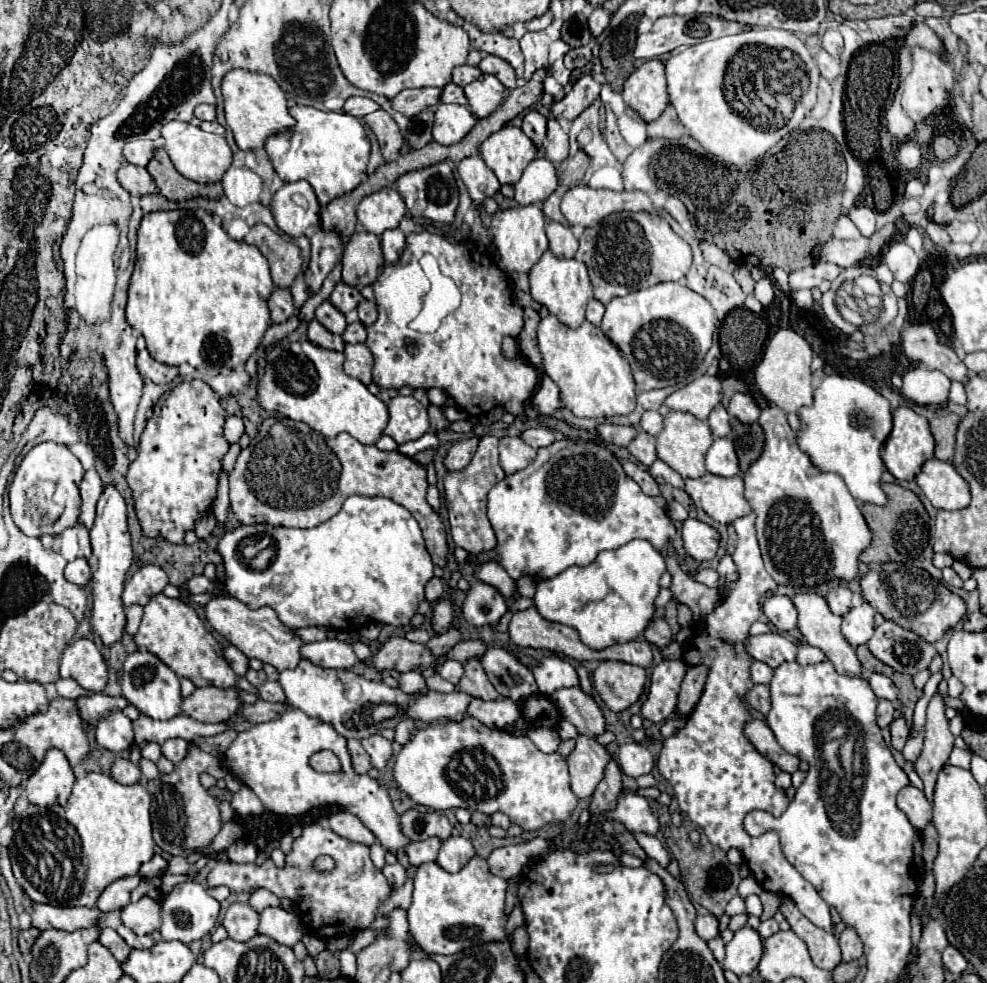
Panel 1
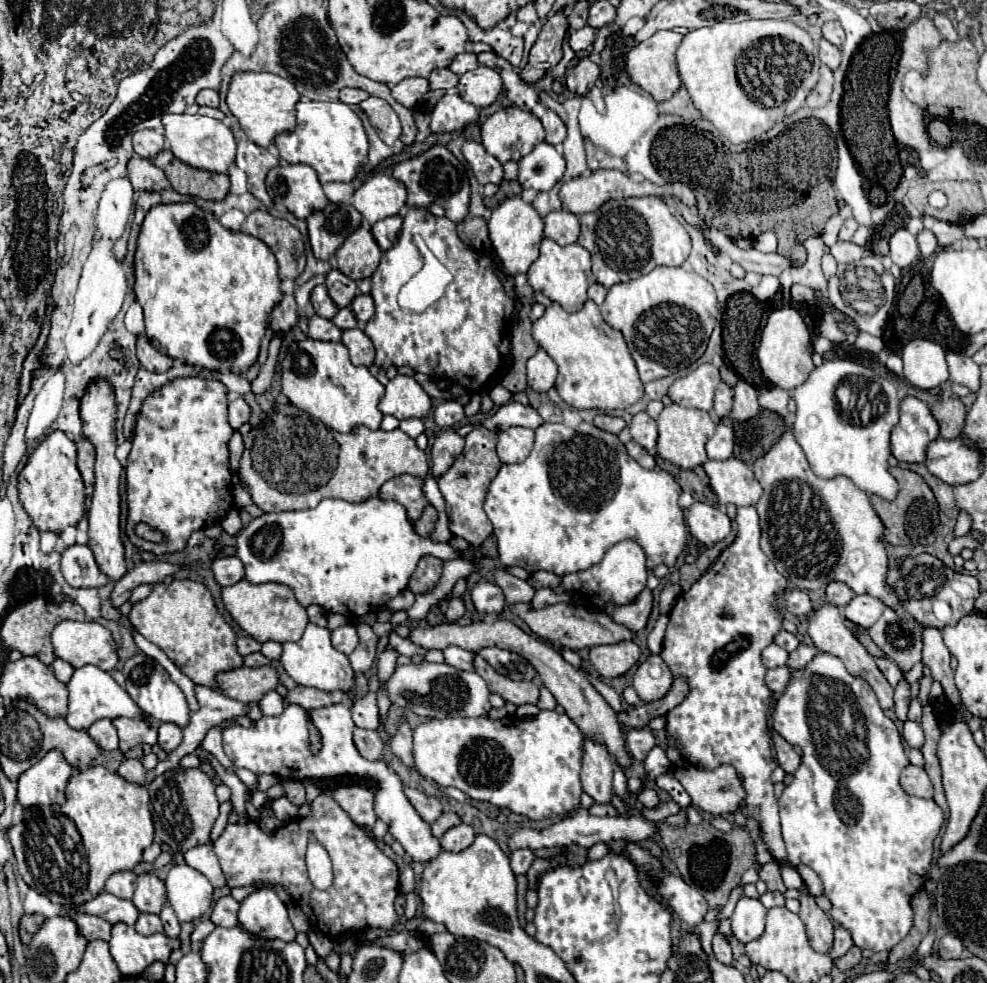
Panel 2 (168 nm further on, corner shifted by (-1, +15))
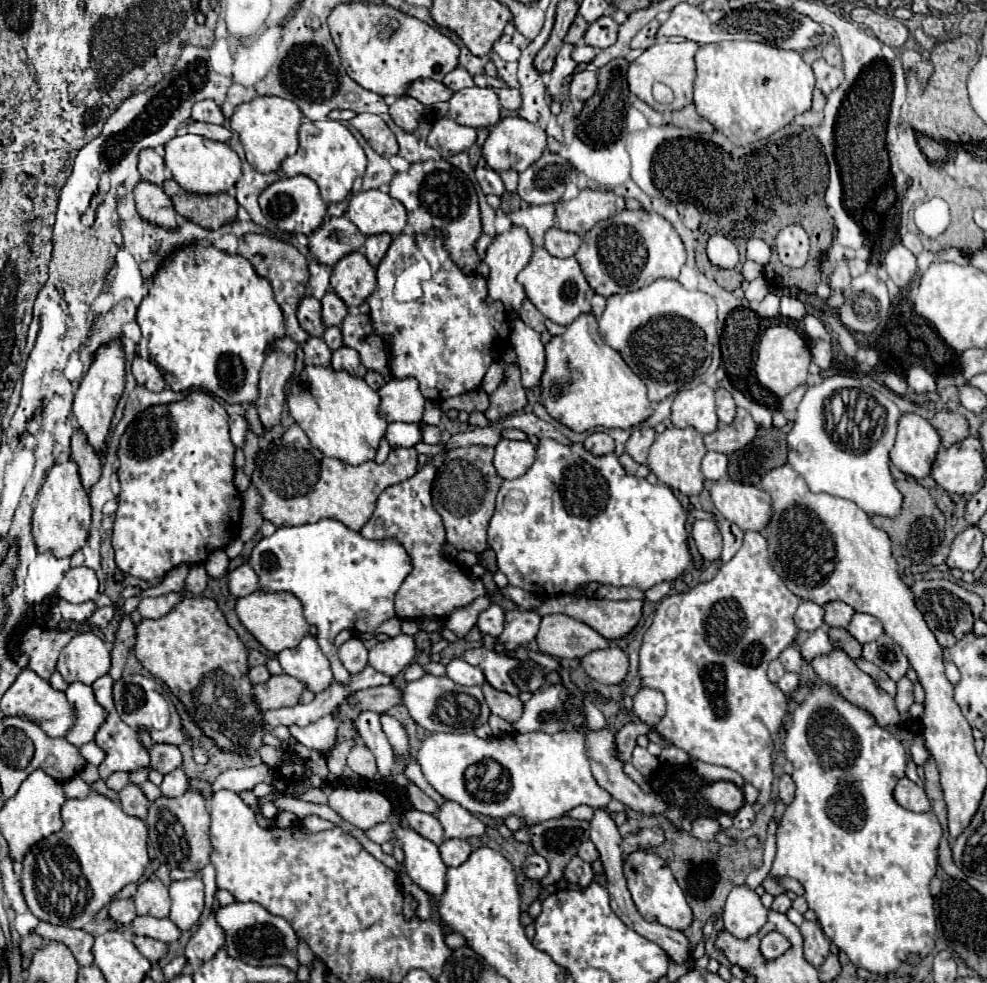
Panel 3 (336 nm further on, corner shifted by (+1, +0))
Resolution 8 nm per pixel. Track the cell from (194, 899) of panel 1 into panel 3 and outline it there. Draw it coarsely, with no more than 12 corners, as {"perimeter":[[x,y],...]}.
{"perimeter":[[202,879],[172,881],[168,919],[180,931],[204,911]]}

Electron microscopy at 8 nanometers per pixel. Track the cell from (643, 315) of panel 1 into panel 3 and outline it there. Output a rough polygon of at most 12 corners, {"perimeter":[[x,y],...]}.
{"perimeter":[[672,279],[608,297],[598,325],[654,403],[702,375],[714,299]]}

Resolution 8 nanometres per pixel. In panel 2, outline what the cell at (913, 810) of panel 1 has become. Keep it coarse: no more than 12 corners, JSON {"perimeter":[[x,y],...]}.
{"perimeter":[[908,764],[900,784],[910,796],[932,798],[924,768]]}

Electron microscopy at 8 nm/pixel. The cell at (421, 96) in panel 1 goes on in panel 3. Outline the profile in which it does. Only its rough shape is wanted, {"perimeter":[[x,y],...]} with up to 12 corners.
{"perimeter":[[410,95],[390,105],[390,117],[412,133],[424,105]]}

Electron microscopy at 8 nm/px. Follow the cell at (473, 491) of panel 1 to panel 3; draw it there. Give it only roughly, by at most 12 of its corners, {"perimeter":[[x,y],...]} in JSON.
{"perimeter":[[494,447],[444,455],[432,501],[446,541],[482,553],[504,481]]}

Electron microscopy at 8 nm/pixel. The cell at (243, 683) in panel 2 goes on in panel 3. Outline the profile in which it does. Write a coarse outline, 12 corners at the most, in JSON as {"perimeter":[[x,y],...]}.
{"perimeter":[[282,673],[254,687],[260,711],[292,707],[306,687]]}

